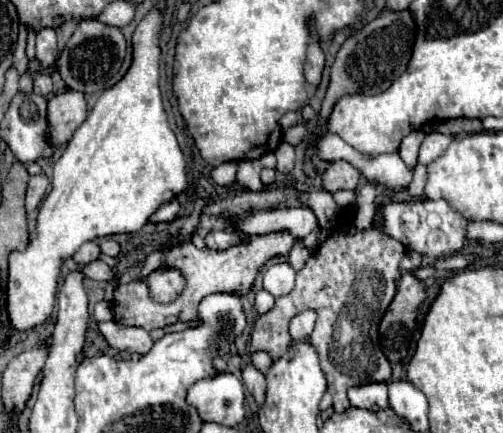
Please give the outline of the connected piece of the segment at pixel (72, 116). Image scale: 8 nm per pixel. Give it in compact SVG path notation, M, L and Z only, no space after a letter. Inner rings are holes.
M62 92L62 94L54 94L48 100L48 136L52 136L52 144L60 146L64 142L68 142L74 134L74 130L84 122L86 118L86 100L82 92Z

